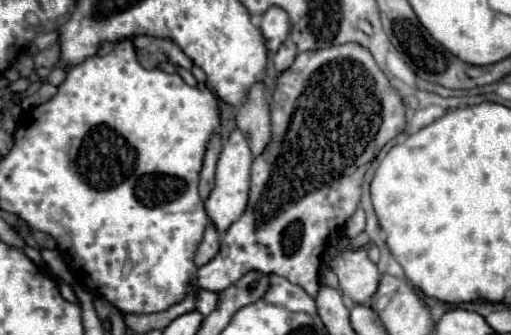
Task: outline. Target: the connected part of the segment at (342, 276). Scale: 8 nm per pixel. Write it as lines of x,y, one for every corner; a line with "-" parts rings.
345,247
337,255
329,255
329,249
325,249
323,261
339,277
339,289
349,295
353,303
367,303
377,291
381,275
365,249
353,251

